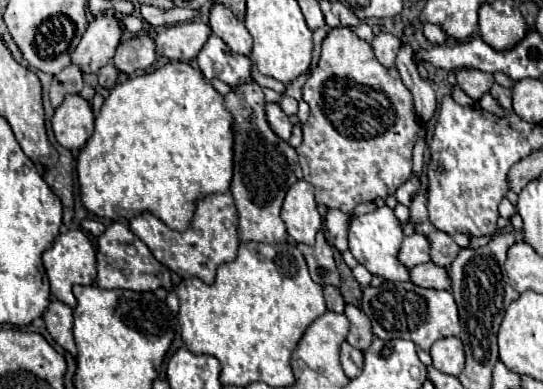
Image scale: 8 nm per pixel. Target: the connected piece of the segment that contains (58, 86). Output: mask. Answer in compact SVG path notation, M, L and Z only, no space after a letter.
M71 63L69 67L65 67L61 73L57 73L53 77L51 91L49 91L51 105L59 107L65 95L81 93L81 87L83 87L83 73L81 73L81 69L75 63Z

